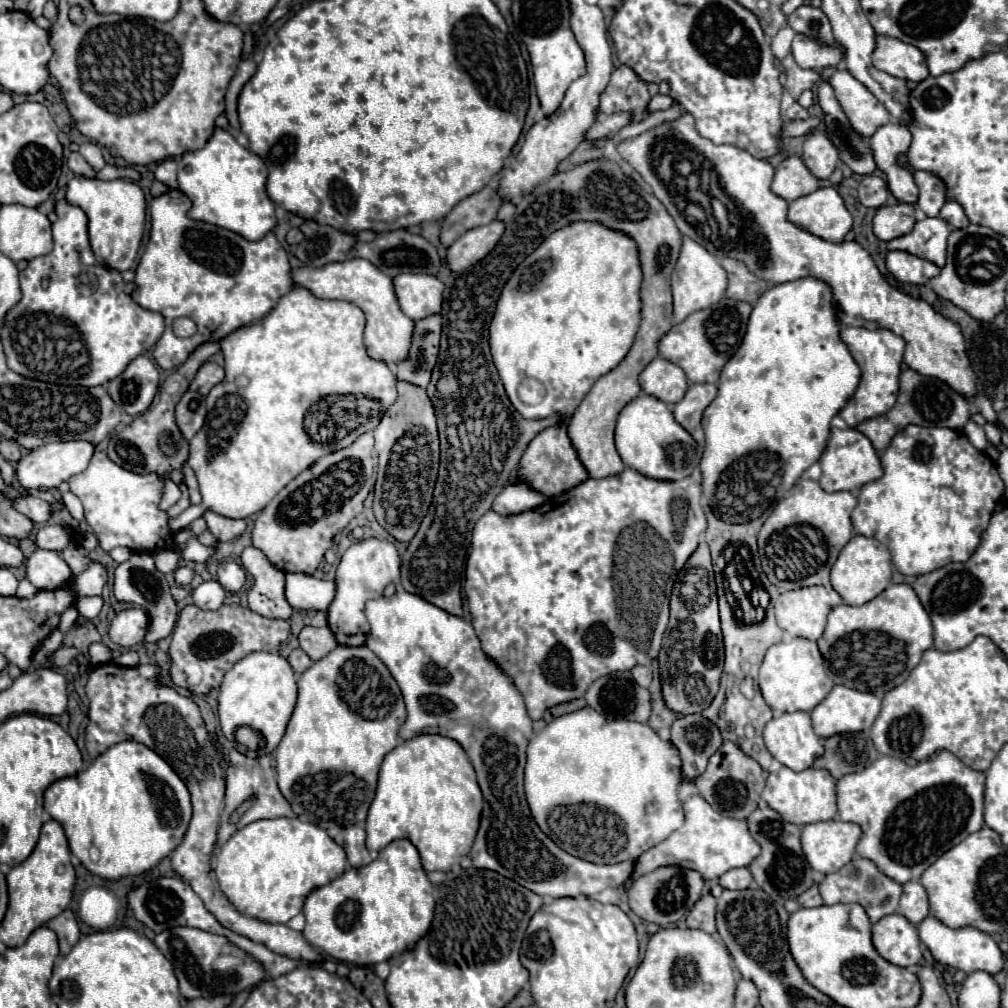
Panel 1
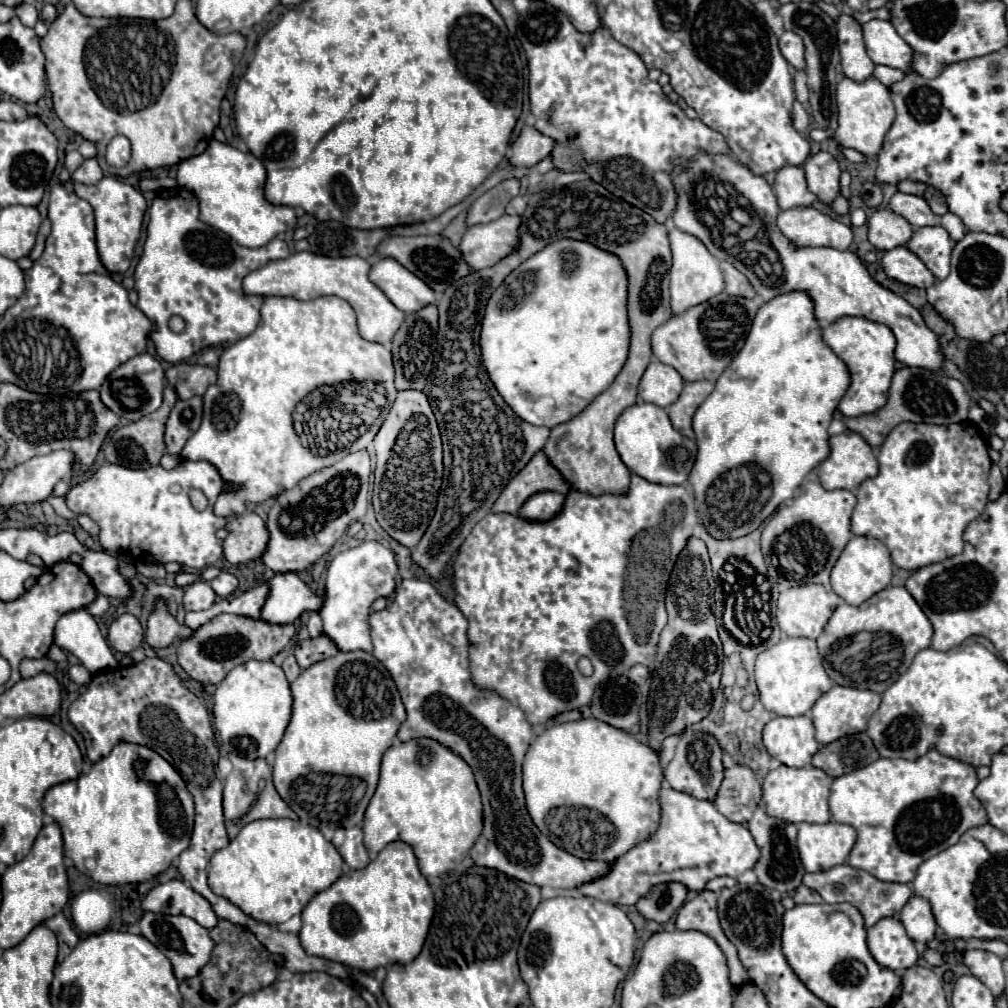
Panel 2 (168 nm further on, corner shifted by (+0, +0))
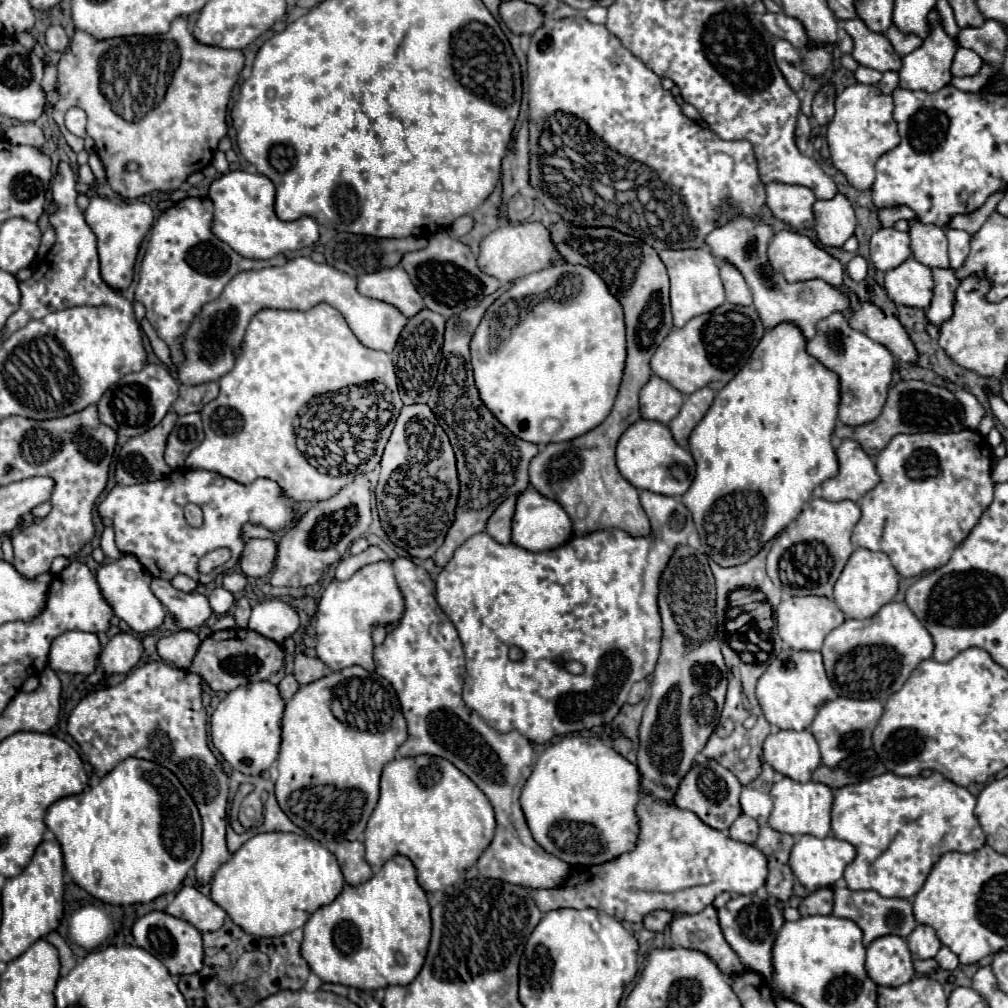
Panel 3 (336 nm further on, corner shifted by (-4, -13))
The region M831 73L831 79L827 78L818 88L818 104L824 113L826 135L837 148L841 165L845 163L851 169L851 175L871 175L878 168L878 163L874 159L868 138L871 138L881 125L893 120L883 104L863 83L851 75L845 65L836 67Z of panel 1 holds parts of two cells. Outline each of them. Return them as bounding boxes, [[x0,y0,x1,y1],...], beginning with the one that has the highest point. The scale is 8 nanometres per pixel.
[[826,65,893,138],[818,80,878,176]]

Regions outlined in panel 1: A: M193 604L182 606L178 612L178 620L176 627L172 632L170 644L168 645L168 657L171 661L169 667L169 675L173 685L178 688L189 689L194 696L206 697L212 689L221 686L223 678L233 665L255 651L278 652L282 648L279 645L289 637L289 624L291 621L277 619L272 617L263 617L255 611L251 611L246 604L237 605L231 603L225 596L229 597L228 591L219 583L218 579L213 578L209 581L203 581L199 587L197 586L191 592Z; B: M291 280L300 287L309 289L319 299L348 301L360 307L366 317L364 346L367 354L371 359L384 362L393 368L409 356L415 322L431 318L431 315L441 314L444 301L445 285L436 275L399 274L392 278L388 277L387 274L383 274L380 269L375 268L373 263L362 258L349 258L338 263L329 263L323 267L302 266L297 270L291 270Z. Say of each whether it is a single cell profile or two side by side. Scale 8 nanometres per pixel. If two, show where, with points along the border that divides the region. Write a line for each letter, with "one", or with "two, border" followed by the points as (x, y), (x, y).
A: two, border (227, 602), (224, 602), (217, 609), (204, 609), (193, 604)
B: two, border (393, 278), (392, 285), (400, 309), (414, 322)

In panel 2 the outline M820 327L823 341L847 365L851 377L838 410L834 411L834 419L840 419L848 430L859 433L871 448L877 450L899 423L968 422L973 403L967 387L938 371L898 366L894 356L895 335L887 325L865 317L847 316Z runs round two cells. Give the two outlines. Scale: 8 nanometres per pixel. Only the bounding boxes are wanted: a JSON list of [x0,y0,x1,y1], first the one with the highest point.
[[820,316,897,417],[834,365,973,450]]

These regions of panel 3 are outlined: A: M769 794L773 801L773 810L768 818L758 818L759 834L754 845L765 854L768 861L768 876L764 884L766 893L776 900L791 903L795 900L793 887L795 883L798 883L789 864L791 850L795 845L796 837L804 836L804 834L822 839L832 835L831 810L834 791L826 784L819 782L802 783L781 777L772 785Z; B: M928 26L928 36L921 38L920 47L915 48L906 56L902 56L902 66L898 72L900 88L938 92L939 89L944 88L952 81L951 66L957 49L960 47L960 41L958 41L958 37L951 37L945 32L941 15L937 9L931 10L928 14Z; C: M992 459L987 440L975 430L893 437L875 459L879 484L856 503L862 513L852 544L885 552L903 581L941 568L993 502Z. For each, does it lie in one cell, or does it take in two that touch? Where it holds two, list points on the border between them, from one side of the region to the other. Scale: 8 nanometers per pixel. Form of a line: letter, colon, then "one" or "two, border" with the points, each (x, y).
A: two, border (768, 818), (768, 823), (774, 829), (782, 833), (789, 833), (795, 837)
B: one
C: one

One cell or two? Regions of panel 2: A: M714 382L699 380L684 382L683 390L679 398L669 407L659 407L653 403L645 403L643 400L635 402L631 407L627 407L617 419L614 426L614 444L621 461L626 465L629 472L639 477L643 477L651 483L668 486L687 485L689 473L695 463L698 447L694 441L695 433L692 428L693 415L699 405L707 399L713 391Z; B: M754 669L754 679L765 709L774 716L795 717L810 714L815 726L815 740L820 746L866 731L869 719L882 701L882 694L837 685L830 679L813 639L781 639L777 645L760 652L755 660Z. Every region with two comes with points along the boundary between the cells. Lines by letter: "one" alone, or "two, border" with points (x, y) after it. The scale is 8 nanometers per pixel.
A: two, border (666, 408), (665, 410), (671, 424), (685, 436), (693, 439)
B: two, border (835, 683), (815, 701), (810, 709), (810, 713)

